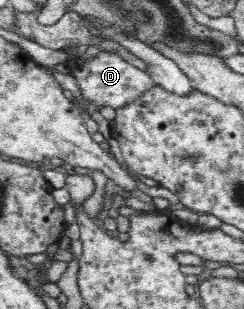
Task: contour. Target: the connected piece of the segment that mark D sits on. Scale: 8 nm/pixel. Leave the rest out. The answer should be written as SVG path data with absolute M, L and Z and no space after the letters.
M100 52L96 59L88 63L85 63L81 58L70 58L69 61L65 62L71 72L70 74L77 79L85 101L93 101L97 108L104 104L114 107L116 110L123 108L129 102L135 102L137 96L143 96L143 92L155 85L155 82L149 78L143 69L131 66L124 56Z

